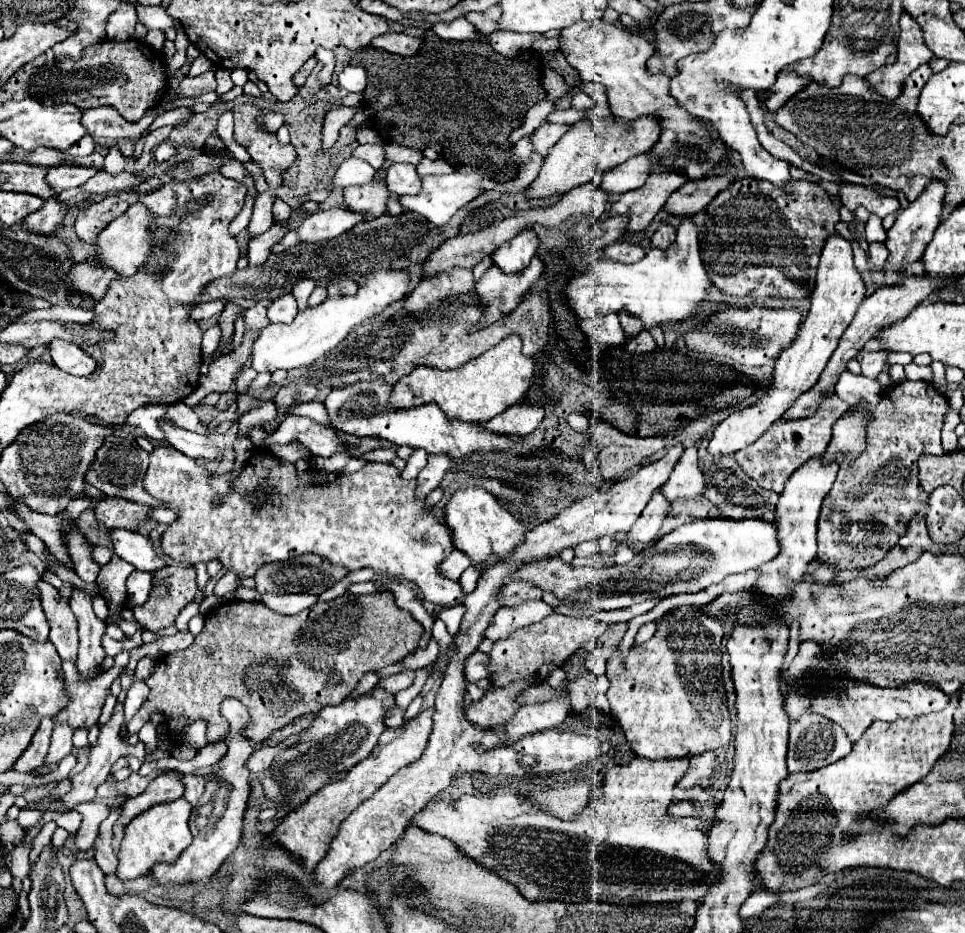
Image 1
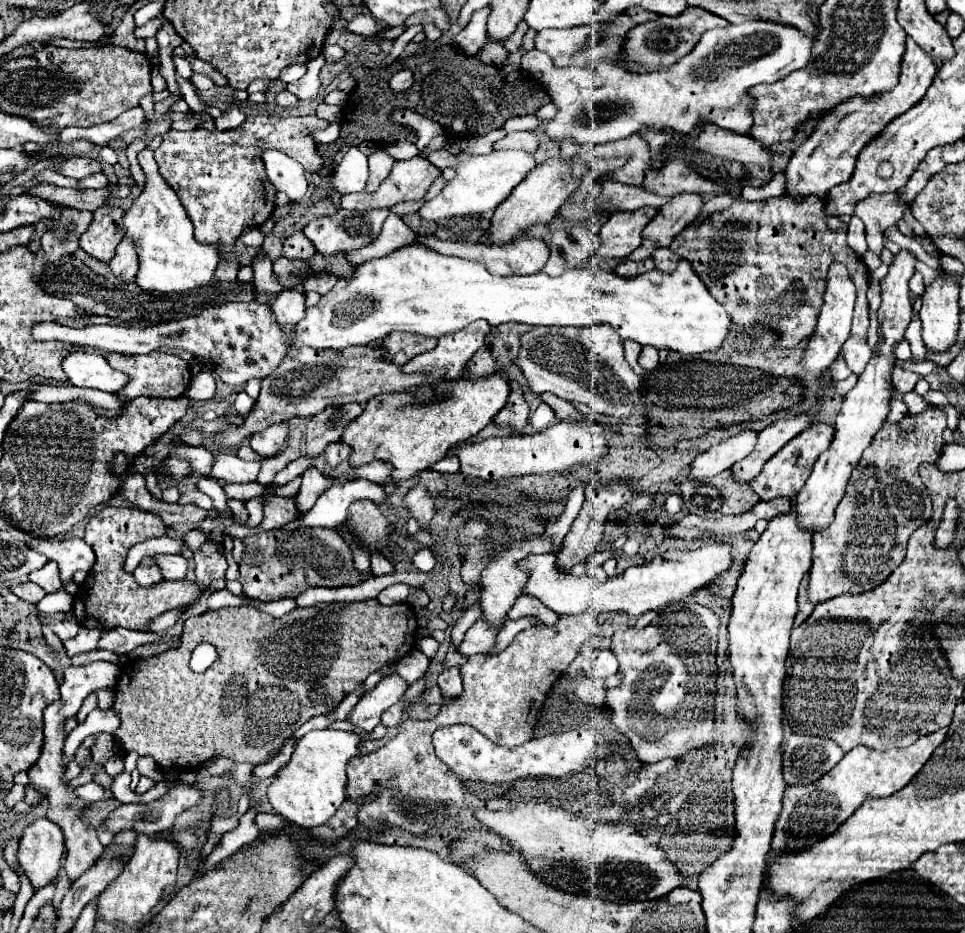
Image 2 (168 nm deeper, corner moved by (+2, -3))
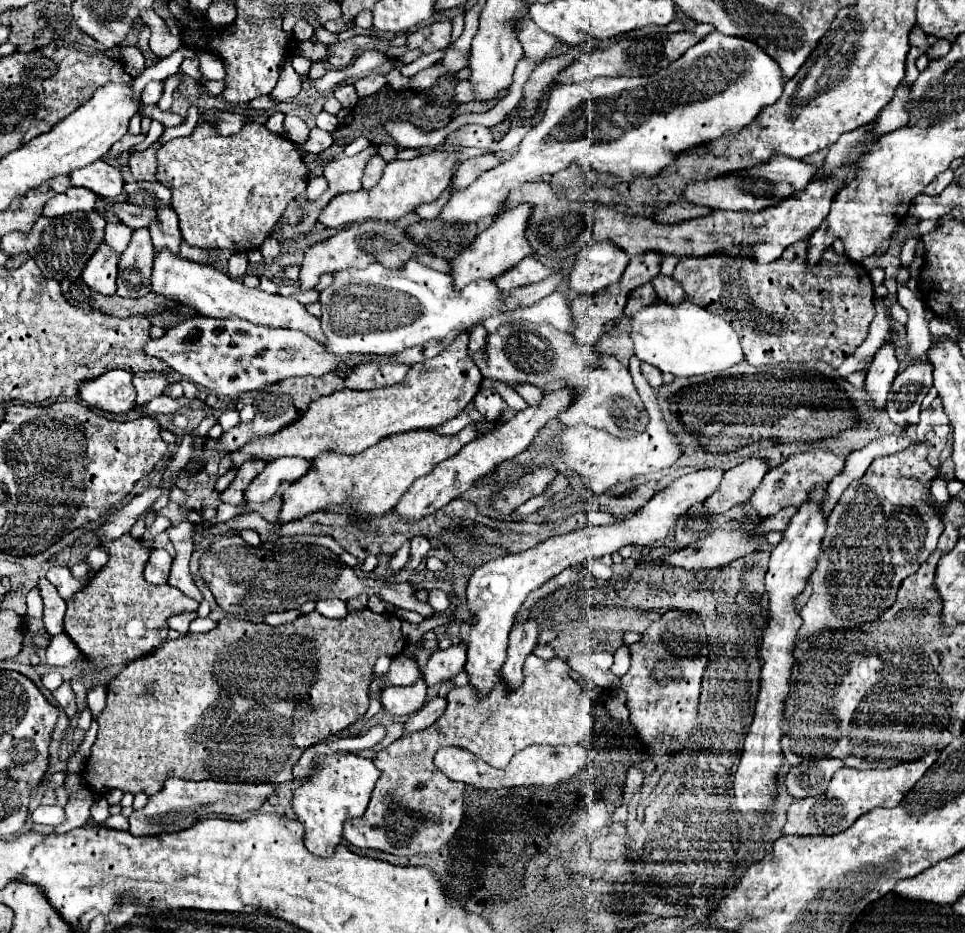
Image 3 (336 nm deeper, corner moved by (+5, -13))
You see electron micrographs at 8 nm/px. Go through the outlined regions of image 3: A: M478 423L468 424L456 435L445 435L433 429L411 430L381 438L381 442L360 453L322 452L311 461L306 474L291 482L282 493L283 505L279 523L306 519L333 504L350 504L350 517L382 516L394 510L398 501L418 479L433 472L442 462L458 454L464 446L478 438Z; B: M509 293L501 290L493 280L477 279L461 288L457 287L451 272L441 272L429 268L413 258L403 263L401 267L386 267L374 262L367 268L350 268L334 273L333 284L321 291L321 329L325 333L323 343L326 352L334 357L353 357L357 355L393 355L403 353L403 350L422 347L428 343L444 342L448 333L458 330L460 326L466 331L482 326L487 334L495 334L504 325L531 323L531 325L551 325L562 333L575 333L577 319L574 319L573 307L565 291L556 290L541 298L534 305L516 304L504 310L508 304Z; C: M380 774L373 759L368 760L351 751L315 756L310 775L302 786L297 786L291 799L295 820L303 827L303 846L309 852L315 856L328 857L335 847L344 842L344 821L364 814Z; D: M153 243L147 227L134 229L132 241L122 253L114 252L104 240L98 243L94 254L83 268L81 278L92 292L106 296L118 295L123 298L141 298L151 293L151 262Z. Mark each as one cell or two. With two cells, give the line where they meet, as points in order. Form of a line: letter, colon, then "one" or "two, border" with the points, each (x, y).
A: one
B: one
C: one
D: two, border (121, 253), (116, 266), (115, 294)

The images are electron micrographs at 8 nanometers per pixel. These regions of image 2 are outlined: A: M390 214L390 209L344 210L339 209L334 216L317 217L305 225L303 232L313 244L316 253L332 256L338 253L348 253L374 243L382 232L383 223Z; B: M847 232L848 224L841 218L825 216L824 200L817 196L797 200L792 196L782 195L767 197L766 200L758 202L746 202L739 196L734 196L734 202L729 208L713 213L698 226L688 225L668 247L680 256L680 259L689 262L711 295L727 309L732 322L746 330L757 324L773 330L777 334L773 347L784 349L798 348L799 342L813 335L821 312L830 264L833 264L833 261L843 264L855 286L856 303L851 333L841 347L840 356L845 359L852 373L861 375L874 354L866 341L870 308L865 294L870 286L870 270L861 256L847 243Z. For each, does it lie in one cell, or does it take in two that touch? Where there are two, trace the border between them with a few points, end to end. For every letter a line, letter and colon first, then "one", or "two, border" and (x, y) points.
A: one
B: one

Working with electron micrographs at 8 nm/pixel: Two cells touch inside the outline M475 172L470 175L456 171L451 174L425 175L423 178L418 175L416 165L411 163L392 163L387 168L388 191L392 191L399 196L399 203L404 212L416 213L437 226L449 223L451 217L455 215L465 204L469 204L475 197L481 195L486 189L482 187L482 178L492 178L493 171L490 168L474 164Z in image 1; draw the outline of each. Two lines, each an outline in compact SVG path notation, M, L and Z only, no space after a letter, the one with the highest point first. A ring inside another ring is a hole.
M392 163L387 168L388 191L398 196L417 195L422 187L422 178L418 175L416 165L411 163Z
M474 164L474 168L475 172L470 175L459 171L443 175L425 175L422 178L422 187L419 193L417 195L399 196L398 202L401 203L404 212L416 213L437 226L445 225L449 223L455 212L486 191L480 180L484 177L492 178L493 171L477 164Z

